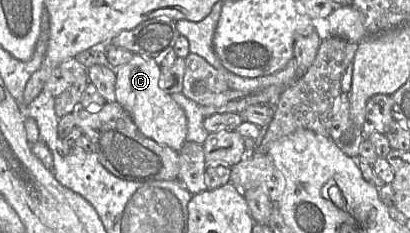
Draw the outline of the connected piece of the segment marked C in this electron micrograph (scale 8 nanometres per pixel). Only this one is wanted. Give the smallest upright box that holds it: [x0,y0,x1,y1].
[116,54,188,152]

